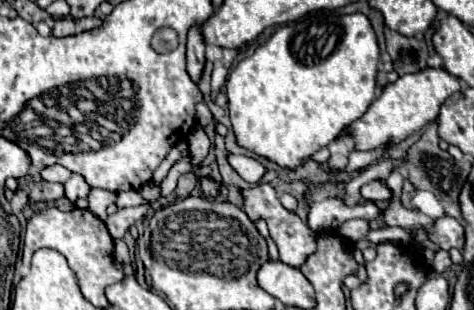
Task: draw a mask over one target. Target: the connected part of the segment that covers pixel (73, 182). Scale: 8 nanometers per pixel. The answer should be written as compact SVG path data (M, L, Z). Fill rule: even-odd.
M73 174L71 180L65 182L65 196L75 202L77 198L87 198L91 192L91 186L87 184L87 180L81 174Z

